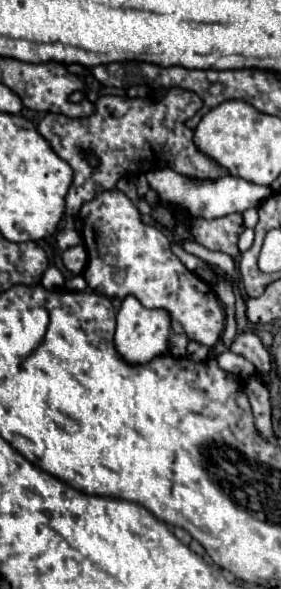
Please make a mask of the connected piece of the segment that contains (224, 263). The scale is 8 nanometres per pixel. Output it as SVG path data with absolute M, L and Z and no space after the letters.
M183 241L183 247L185 247L185 251L193 253L193 255L197 255L201 259L205 259L207 263L215 263L215 267L219 267L225 273L229 273L237 281L237 273L235 273L235 267L233 267L233 259L227 253L205 249L205 247L201 247L201 245L193 243L193 241Z

